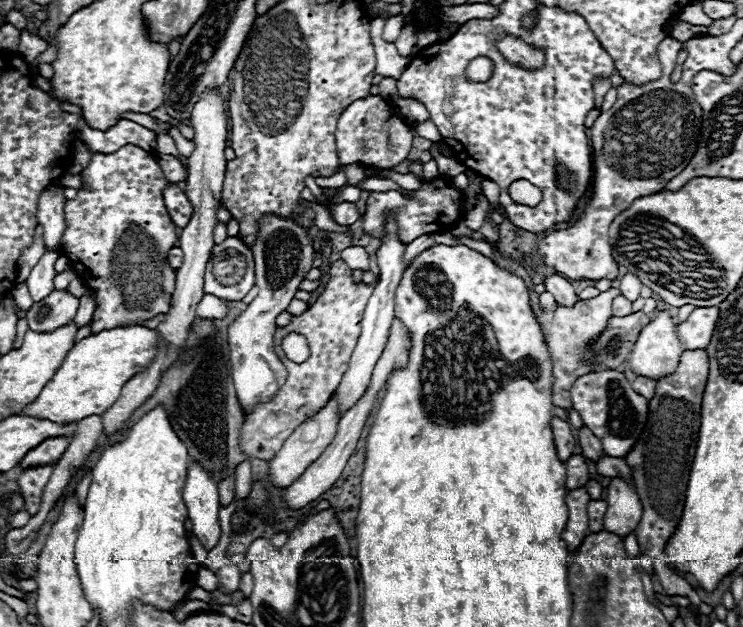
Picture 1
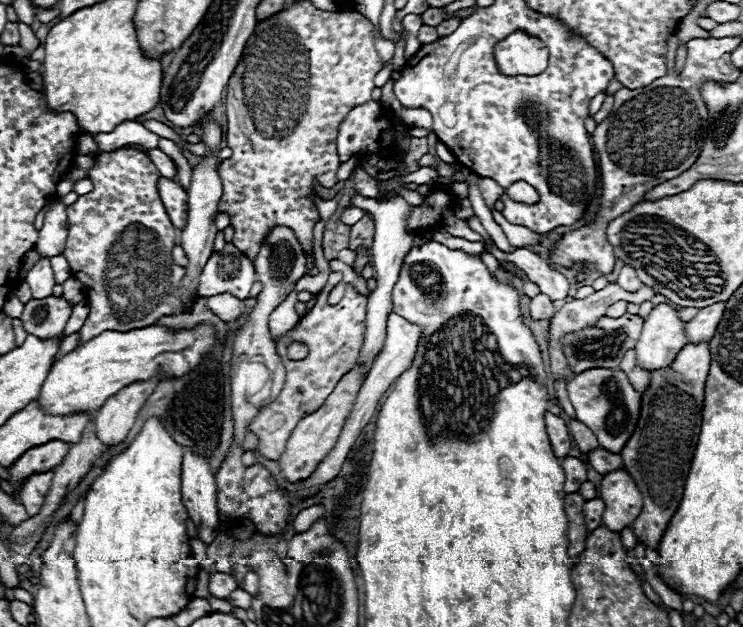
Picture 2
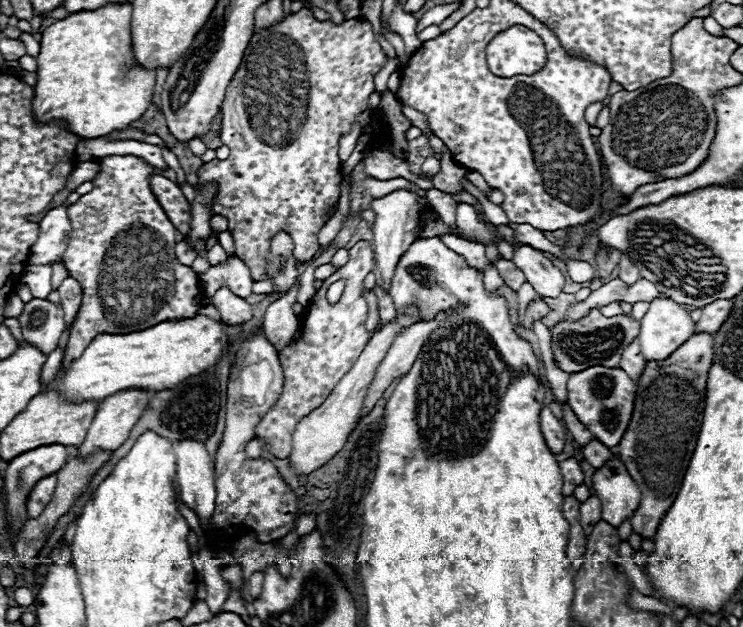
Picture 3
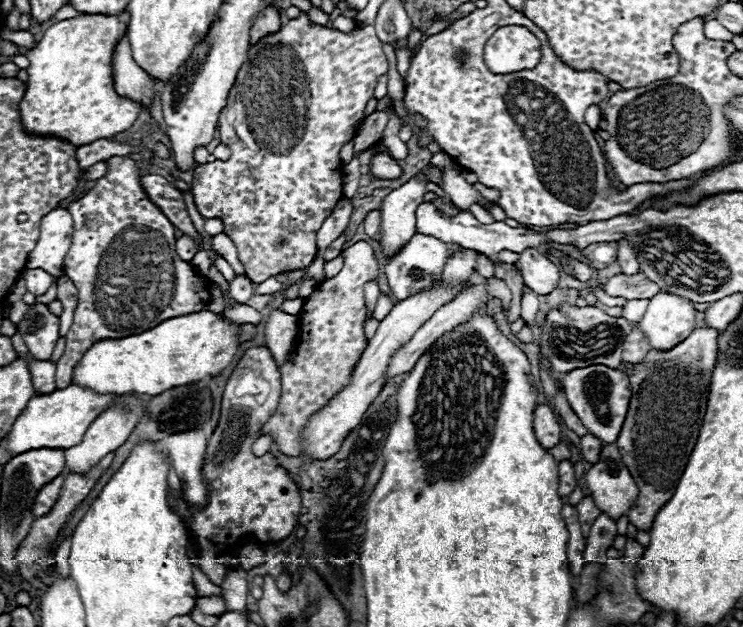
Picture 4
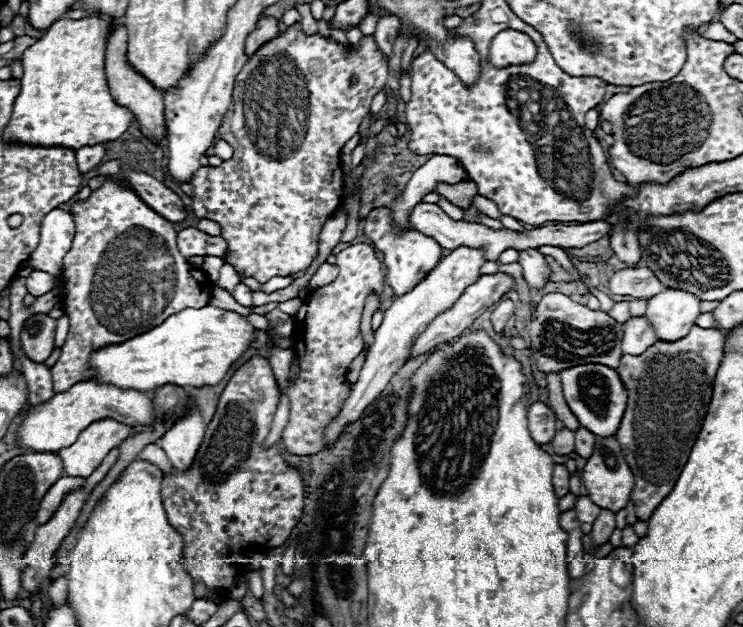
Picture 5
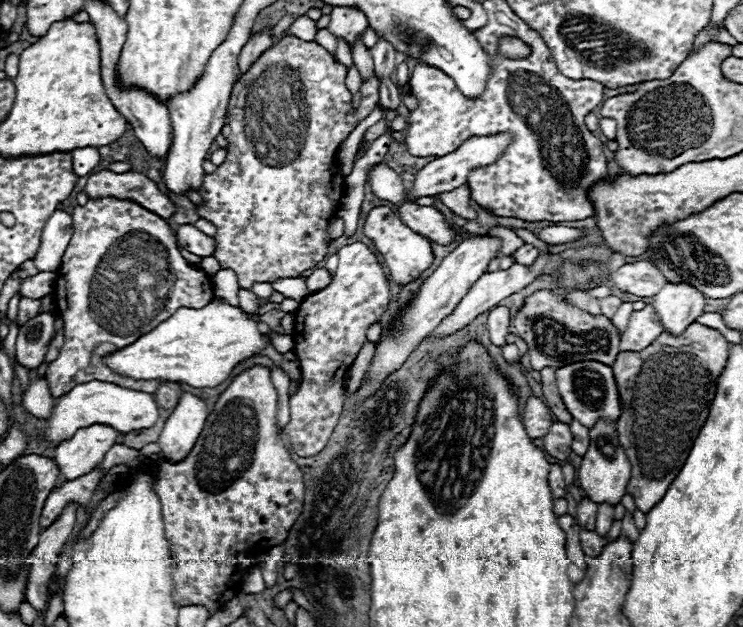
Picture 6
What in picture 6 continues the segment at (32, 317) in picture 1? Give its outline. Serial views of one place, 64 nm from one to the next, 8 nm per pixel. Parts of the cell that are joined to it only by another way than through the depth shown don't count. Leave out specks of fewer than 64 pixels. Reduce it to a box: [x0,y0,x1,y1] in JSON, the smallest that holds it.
[16,312,54,370]

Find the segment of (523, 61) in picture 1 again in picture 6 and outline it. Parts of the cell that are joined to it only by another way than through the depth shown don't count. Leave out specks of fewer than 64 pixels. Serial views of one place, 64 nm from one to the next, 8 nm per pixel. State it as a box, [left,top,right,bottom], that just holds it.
[500,38,530,58]

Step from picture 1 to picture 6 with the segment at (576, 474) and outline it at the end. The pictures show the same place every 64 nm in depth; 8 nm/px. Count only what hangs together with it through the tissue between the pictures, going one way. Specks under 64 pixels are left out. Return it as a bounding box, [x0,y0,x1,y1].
[548,464,566,500]

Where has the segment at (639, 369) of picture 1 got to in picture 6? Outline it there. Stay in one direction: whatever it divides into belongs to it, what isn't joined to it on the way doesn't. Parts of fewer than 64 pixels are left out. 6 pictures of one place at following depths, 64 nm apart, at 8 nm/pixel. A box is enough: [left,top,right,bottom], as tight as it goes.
[652,282,706,334]

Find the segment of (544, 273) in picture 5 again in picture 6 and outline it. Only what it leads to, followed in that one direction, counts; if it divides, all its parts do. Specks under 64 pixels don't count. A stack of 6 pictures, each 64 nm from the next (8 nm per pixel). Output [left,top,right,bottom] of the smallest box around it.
[514,244,538,266]

